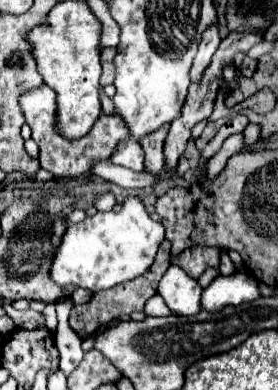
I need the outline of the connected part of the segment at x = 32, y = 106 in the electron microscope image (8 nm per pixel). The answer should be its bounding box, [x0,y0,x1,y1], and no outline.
[18,85,128,177]

